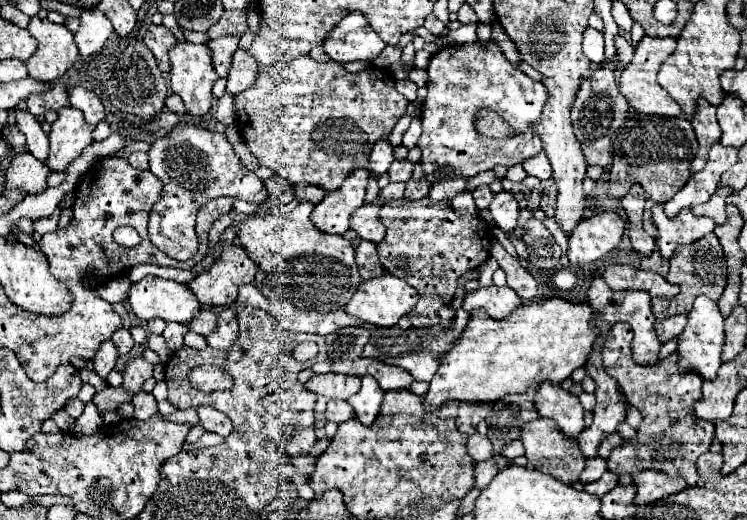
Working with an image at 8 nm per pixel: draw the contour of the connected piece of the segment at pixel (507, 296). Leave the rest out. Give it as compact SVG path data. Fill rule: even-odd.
M488 286L478 288L474 292L468 292L464 296L464 310L472 312L476 308L486 308L492 318L506 318L514 308L522 304L522 298L510 288L510 286Z

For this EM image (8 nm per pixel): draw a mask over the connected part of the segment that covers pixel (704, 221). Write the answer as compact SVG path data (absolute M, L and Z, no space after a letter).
M664 202L652 208L652 220L658 226L658 248L664 258L670 258L678 244L692 244L714 230L714 220L708 216L694 216L692 210L682 210L676 218L664 214Z

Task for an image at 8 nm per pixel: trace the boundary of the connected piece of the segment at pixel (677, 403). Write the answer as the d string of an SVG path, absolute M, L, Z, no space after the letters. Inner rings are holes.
M616 324L602 346L602 362L608 374L618 380L628 402L636 406L644 418L638 428L638 438L634 442L624 440L622 446L612 450L608 458L608 470L618 476L626 472L638 474L640 470L662 470L670 476L684 476L688 486L700 486L702 478L696 470L696 458L708 452L714 438L714 424L696 418L692 410L696 400L702 398L700 388L704 378L700 378L696 372L680 372L680 354L676 352L656 366L638 366L632 360L632 339L633 332L628 324Z

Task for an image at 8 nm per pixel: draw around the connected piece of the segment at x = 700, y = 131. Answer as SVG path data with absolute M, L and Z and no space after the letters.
M704 98L698 100L696 104L696 116L692 116L692 126L694 126L694 132L696 132L696 138L698 138L698 156L694 158L692 166L694 166L694 172L698 172L700 168L706 166L708 162L708 150L712 146L712 142L720 140L720 124L716 122L716 108L706 102Z

